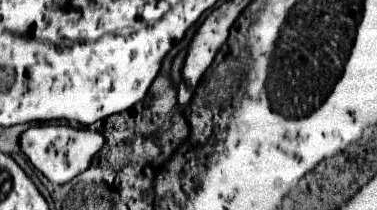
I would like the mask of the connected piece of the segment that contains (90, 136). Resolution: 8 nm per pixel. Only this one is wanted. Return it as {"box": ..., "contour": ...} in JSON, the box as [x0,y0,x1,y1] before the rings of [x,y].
{"box":[20,125,104,185],"contour":[[[40,125],[40,127],[28,129],[22,135],[20,145],[36,169],[40,169],[50,181],[64,185],[90,165],[92,157],[104,145],[104,135],[100,135],[100,131],[92,131],[86,127],[74,129],[74,127],[64,127],[64,125]]]}

